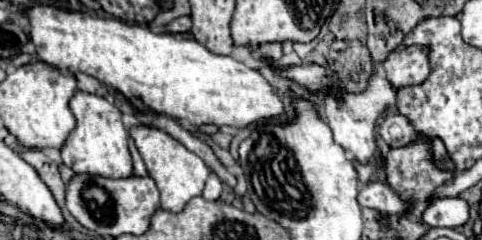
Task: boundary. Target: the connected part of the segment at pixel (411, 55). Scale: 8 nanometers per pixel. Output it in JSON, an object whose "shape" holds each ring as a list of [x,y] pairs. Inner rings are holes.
{"shape":[[[403,47],[403,49],[391,51],[383,67],[389,83],[395,89],[423,83],[431,71],[427,53],[421,47]]]}

